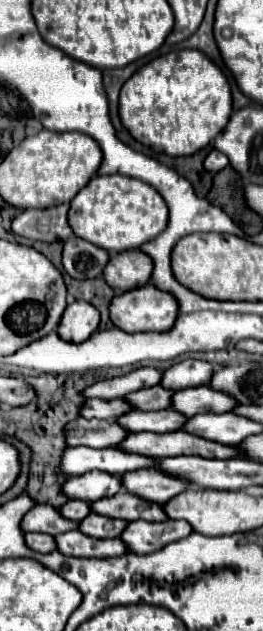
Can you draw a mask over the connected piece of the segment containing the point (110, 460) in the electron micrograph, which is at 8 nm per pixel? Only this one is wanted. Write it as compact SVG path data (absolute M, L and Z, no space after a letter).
M77 446L65 450L65 458L61 460L61 468L71 476L81 476L89 470L105 470L109 474L127 474L141 468L155 468L159 464L157 458L133 454L123 448L101 448L93 450L87 446Z

